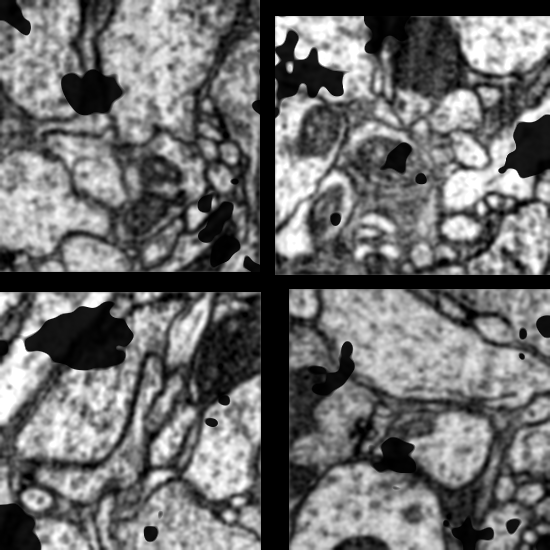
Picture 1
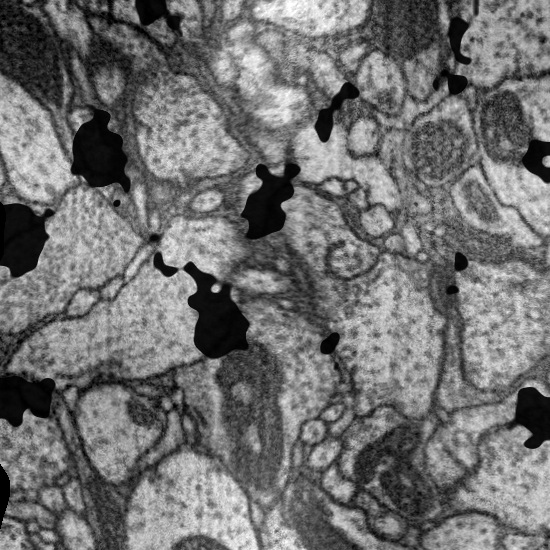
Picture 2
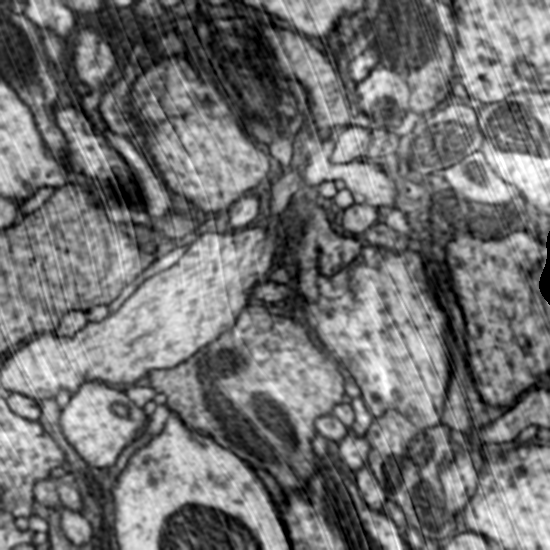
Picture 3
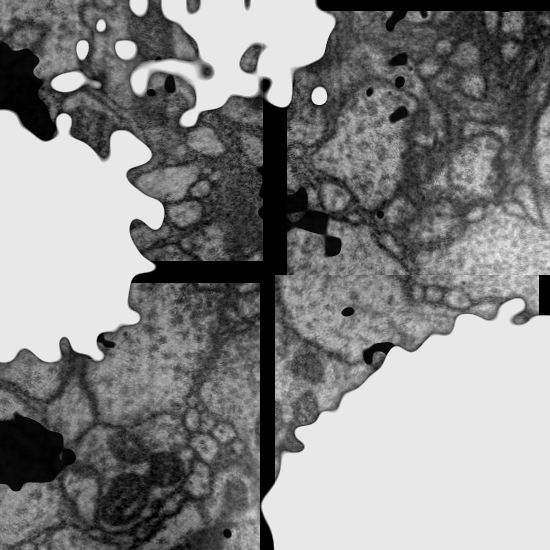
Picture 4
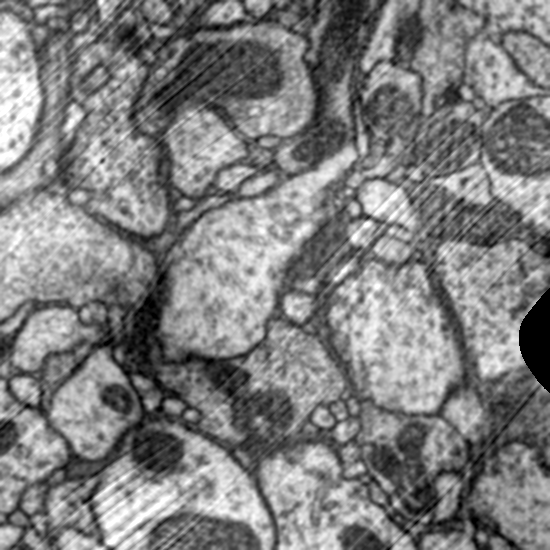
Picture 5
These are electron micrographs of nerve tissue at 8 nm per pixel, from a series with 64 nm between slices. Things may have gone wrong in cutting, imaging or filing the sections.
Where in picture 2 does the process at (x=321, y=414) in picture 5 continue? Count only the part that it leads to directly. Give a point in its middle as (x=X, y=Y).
(x=313, y=431)

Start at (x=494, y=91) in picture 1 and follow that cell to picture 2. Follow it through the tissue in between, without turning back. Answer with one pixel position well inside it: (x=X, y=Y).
(x=349, y=60)

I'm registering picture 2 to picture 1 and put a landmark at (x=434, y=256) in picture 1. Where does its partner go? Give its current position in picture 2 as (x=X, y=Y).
(x=400, y=244)

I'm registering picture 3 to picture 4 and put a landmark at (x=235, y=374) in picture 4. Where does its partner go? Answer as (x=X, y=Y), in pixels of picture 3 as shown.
(x=294, y=355)

